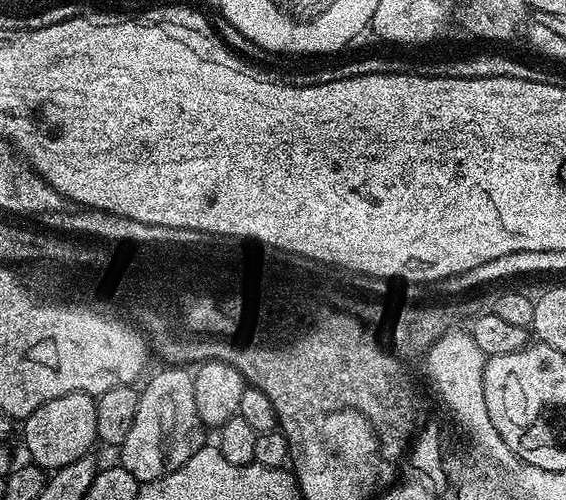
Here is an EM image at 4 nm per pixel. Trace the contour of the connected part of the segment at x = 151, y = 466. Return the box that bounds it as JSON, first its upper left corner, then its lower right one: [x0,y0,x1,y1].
[119,369,207,484]

